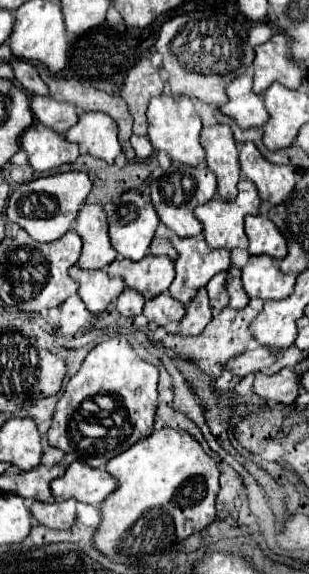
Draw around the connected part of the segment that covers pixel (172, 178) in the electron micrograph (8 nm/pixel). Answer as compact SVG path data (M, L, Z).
M173 163L169 171L165 171L159 179L151 181L151 203L161 219L161 223L177 233L179 237L197 237L201 235L203 227L195 217L195 207L211 201L217 193L217 179L207 167L191 167Z

